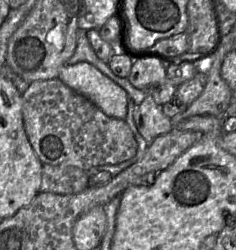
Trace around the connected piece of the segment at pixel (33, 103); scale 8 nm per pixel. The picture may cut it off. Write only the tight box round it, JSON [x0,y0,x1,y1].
[22,78,137,171]

